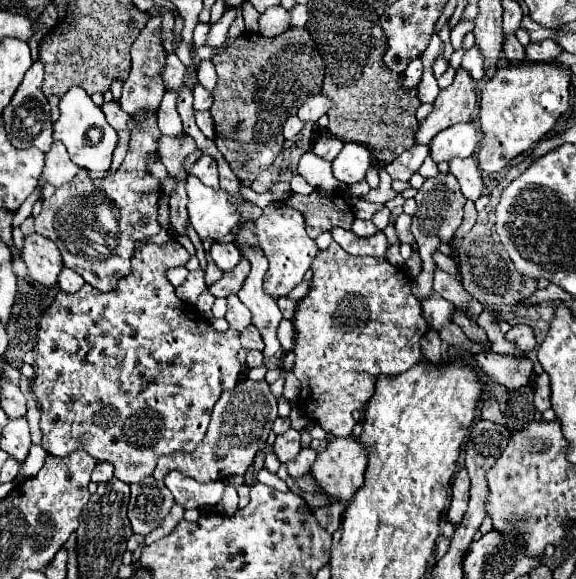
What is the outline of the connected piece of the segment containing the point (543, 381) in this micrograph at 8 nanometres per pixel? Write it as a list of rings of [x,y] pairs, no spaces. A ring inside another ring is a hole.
[[[541,373],[535,379],[535,407],[539,413],[551,407],[551,389],[549,389],[549,375]]]

